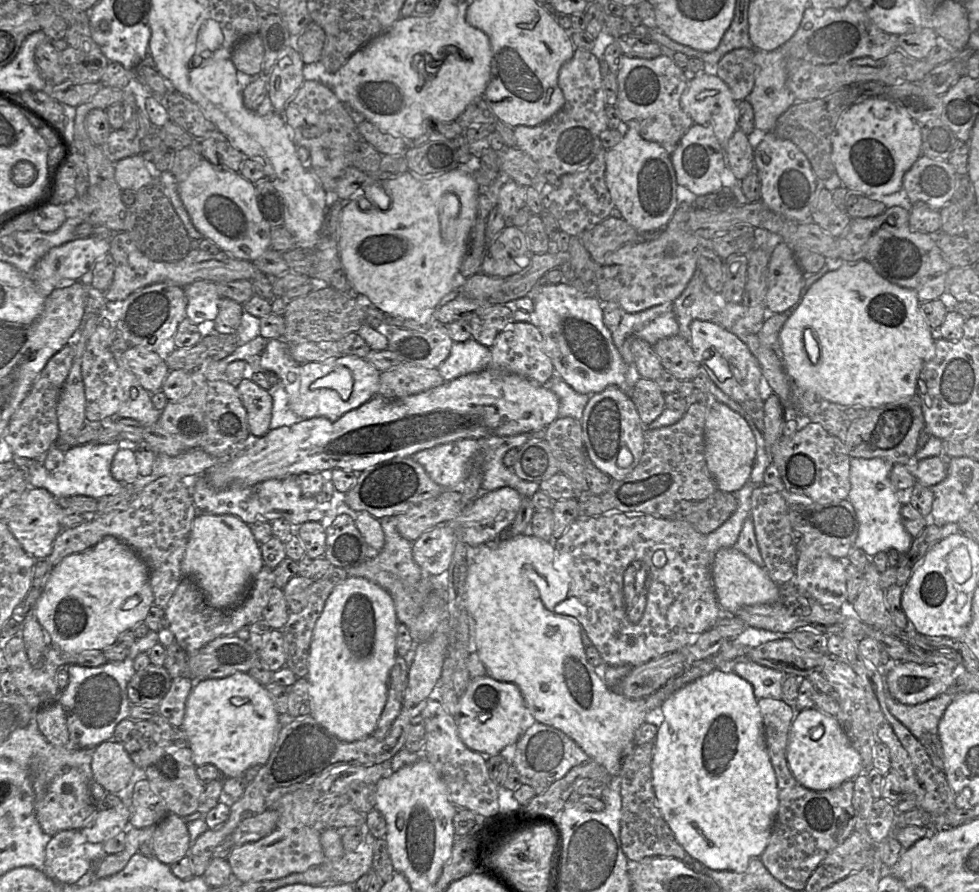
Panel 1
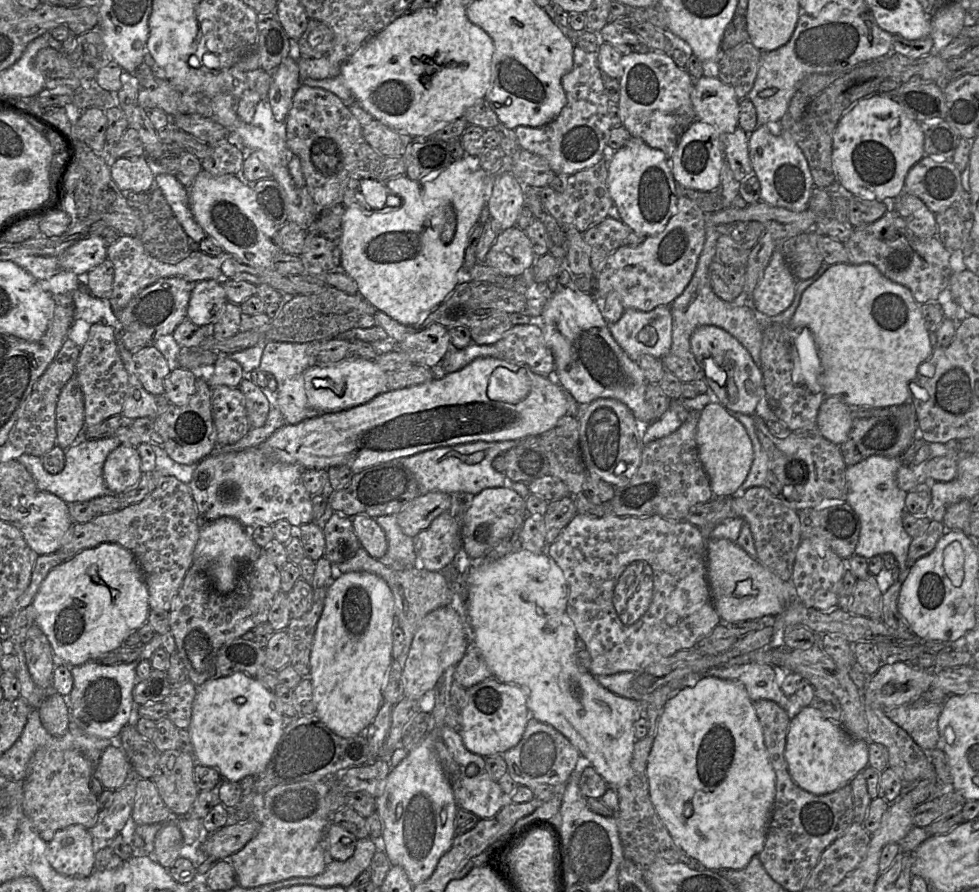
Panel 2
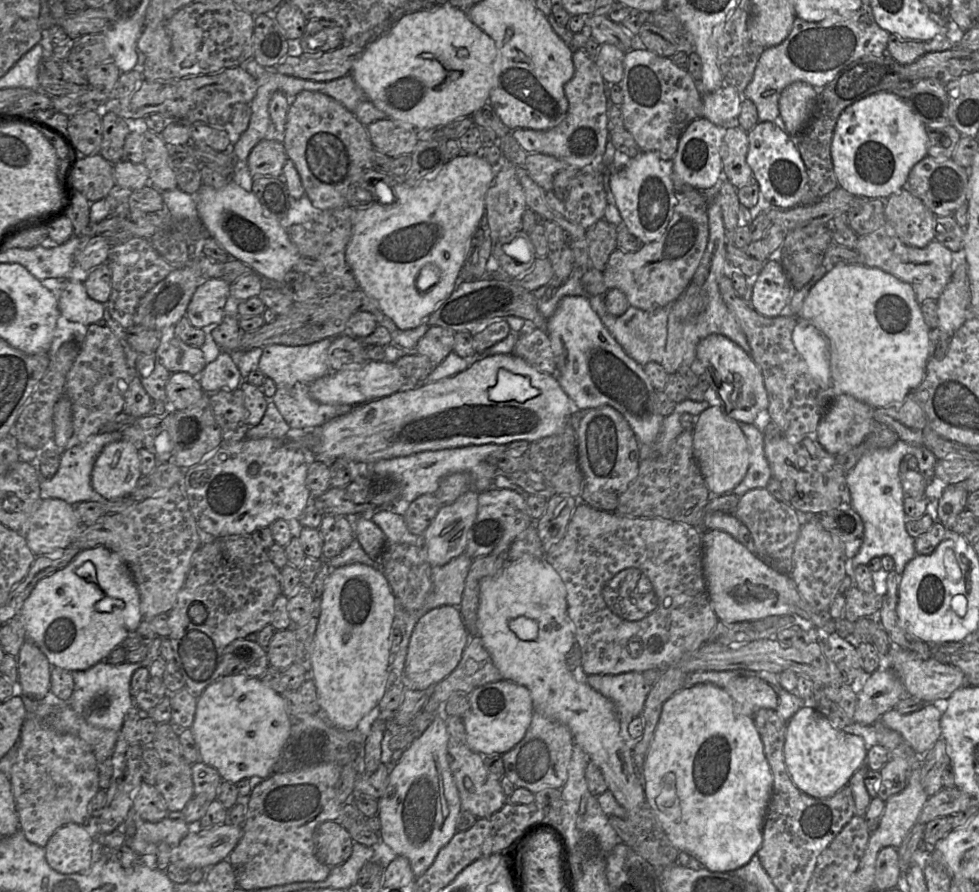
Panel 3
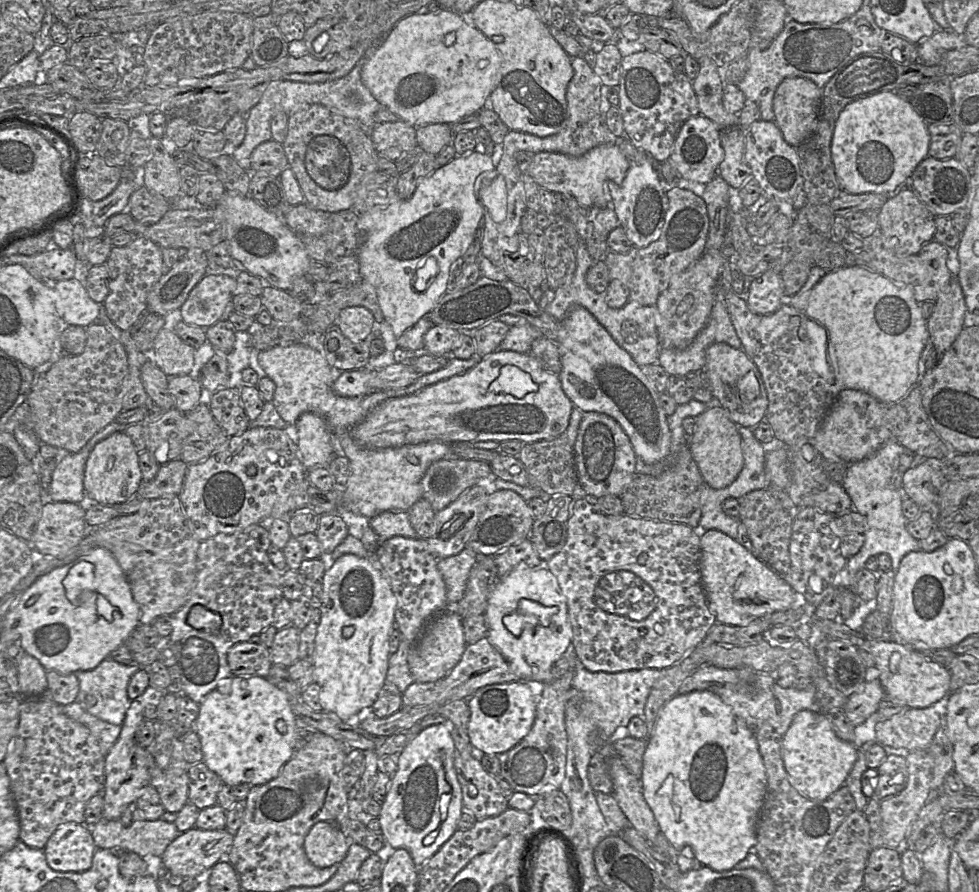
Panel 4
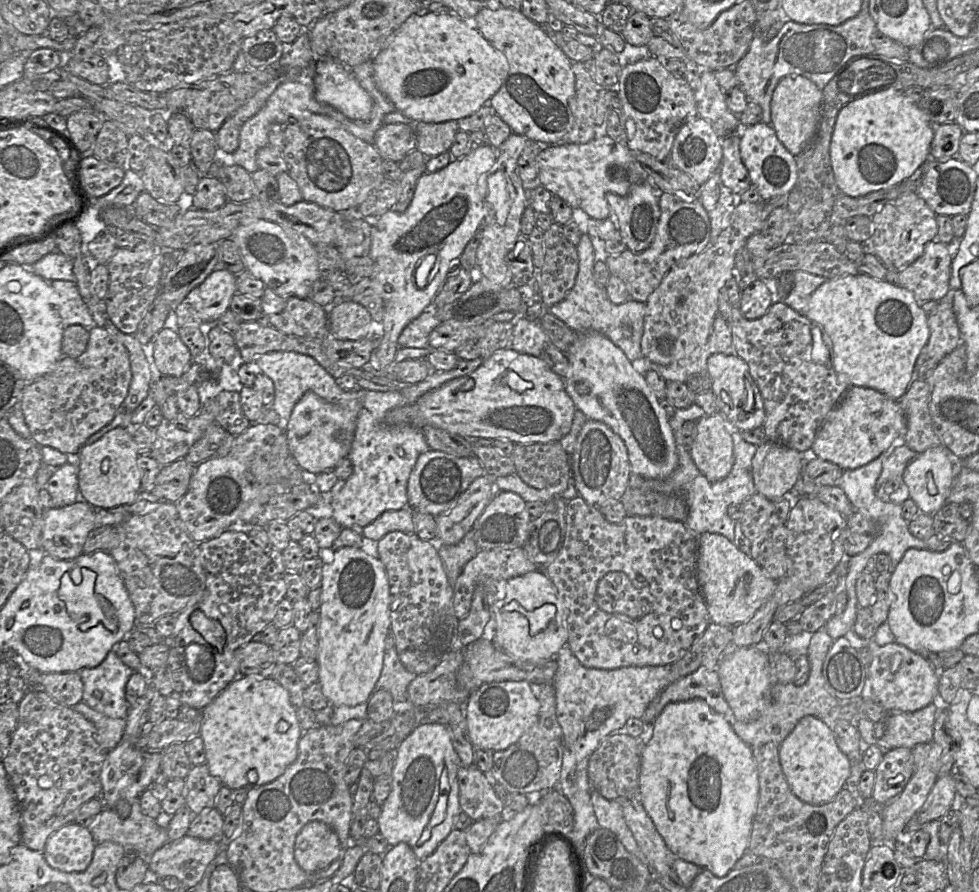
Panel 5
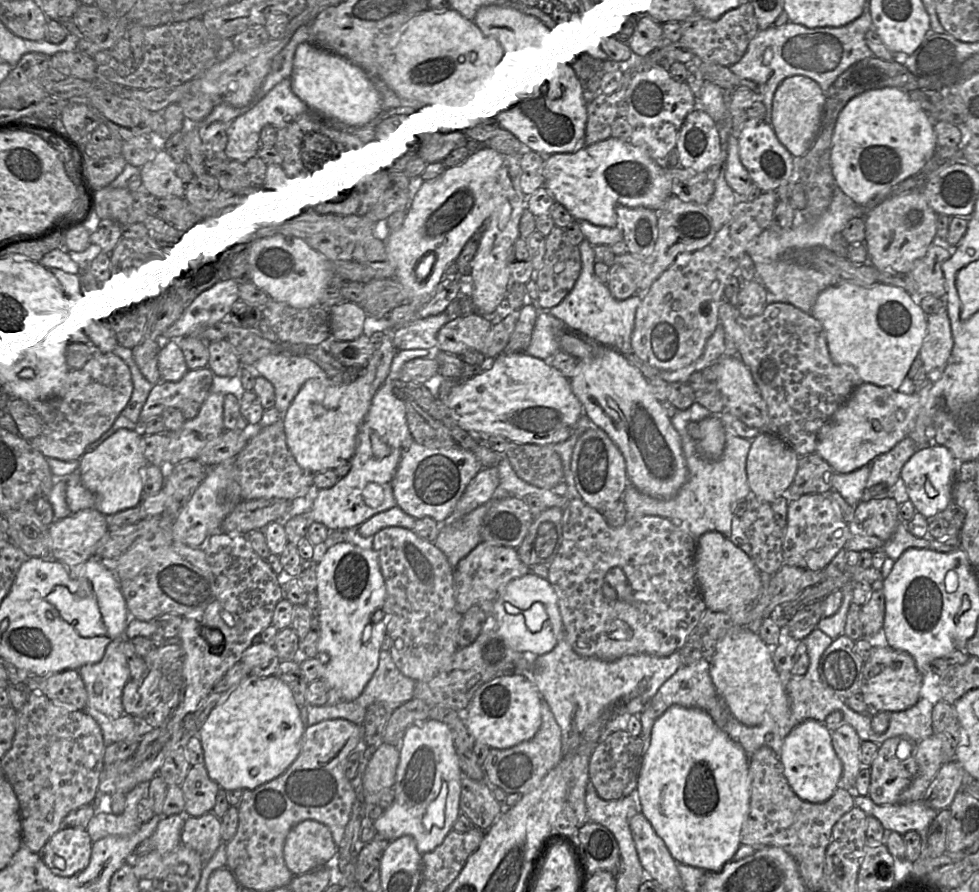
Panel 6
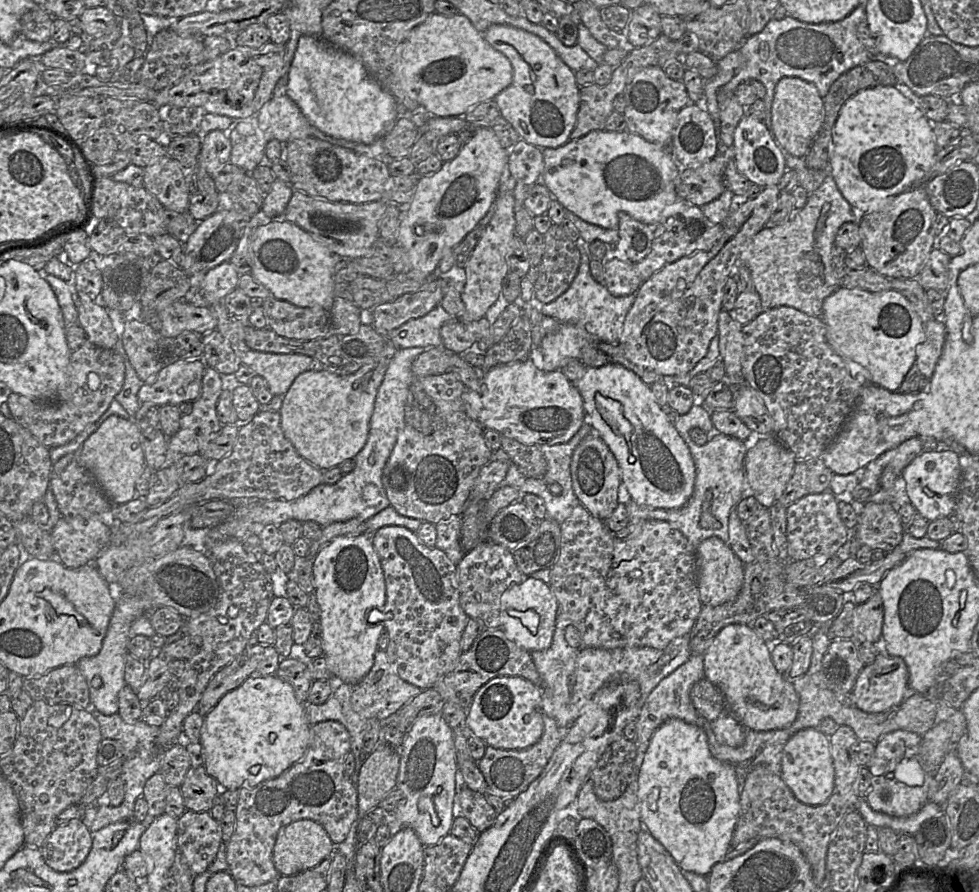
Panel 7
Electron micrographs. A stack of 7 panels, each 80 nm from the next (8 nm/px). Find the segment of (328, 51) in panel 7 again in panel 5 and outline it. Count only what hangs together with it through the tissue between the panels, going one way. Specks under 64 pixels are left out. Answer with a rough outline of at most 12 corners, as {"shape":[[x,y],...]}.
{"shape":[[315,58],[315,98],[350,120],[369,119],[373,99],[350,69]]}

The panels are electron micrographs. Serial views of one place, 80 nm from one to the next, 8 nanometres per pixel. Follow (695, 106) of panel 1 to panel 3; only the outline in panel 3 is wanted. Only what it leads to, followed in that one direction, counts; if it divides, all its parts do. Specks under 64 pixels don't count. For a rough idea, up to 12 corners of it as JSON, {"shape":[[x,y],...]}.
{"shape":[[731,85],[702,96],[702,117],[736,124],[743,95]]}

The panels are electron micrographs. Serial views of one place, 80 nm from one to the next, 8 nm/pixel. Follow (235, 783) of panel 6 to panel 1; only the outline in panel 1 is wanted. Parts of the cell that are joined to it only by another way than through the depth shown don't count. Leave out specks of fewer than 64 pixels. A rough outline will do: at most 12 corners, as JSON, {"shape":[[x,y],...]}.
{"shape":[[248,672],[196,680],[181,728],[196,767],[264,765],[280,730]]}

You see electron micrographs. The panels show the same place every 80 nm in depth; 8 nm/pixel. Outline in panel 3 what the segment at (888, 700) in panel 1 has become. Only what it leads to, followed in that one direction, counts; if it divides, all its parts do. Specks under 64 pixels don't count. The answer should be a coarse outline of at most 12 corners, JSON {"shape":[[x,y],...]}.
{"shape":[[934,704],[879,719],[898,732],[918,755],[941,736]]}

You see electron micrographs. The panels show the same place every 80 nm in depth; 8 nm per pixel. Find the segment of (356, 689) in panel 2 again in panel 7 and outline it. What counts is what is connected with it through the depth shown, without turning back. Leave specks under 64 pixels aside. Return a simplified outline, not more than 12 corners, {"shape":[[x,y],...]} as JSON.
{"shape":[[369,534],[313,562],[323,655],[337,683],[374,664],[386,585]]}

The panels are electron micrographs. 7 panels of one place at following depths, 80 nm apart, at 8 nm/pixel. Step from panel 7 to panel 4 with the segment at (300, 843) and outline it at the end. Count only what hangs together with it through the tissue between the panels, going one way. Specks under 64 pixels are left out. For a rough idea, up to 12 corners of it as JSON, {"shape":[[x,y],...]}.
{"shape":[[319,821],[304,850],[314,866],[344,860],[349,838],[334,823]]}

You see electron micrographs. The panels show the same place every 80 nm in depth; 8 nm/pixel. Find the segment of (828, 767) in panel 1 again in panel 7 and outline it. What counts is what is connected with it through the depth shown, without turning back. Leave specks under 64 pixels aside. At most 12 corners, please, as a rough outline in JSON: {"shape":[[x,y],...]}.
{"shape":[[795,733],[783,748],[781,777],[801,803],[835,792],[829,737]]}

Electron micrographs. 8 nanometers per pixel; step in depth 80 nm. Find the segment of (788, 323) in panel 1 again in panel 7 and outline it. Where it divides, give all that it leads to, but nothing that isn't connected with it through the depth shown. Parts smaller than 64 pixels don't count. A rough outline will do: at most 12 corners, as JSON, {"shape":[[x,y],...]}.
{"shape":[[840,287],[826,339],[895,392],[925,324],[894,289]]}

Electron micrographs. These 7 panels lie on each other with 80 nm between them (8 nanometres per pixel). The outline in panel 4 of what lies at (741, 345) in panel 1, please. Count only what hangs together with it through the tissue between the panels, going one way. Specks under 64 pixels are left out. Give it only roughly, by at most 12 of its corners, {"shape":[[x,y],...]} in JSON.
{"shape":[[743,349],[706,351],[713,396],[753,429],[766,420],[764,381]]}

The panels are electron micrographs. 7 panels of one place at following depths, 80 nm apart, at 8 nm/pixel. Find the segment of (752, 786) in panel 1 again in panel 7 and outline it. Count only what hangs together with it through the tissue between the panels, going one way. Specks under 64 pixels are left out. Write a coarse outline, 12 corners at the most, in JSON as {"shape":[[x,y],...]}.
{"shape":[[673,718],[638,772],[643,828],[682,871],[725,860],[735,768]]}

